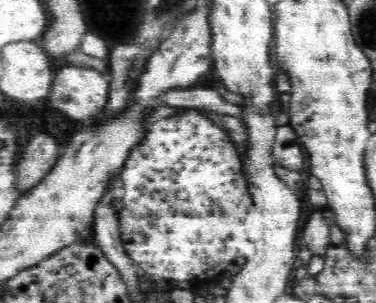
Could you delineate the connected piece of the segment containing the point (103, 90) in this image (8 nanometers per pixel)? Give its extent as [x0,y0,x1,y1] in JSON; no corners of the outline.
[46,64,109,123]

